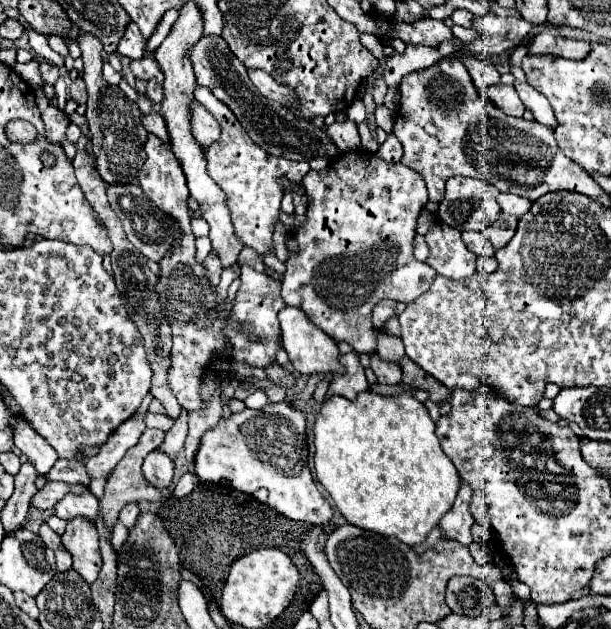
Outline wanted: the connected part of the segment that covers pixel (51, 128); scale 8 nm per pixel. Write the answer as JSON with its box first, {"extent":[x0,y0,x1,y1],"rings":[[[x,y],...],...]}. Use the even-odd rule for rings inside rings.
{"extent":[35,87,69,145],"rings":[[[41,87],[35,89],[35,95],[37,95],[37,107],[43,115],[43,123],[45,123],[45,137],[51,141],[51,143],[57,143],[57,145],[63,145],[65,141],[65,131],[69,127],[69,121],[63,117],[61,109],[57,107],[51,107],[51,101],[43,95]]]}

